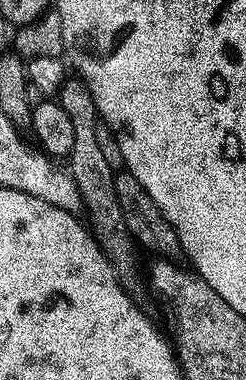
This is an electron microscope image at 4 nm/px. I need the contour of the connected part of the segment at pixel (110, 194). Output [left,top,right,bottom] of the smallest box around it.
[58,76,124,232]

